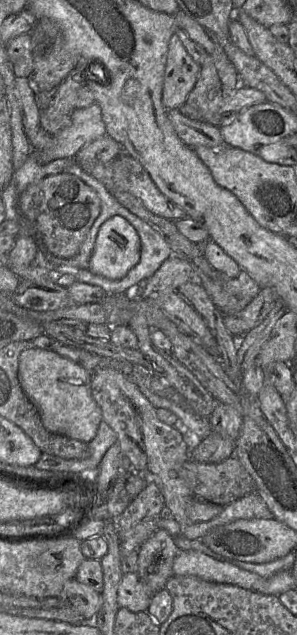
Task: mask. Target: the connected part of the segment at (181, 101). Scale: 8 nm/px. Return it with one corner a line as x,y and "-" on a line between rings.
173,33
167,51
162,103
168,109
178,109
186,103
194,88
201,66
188,54
179,37

